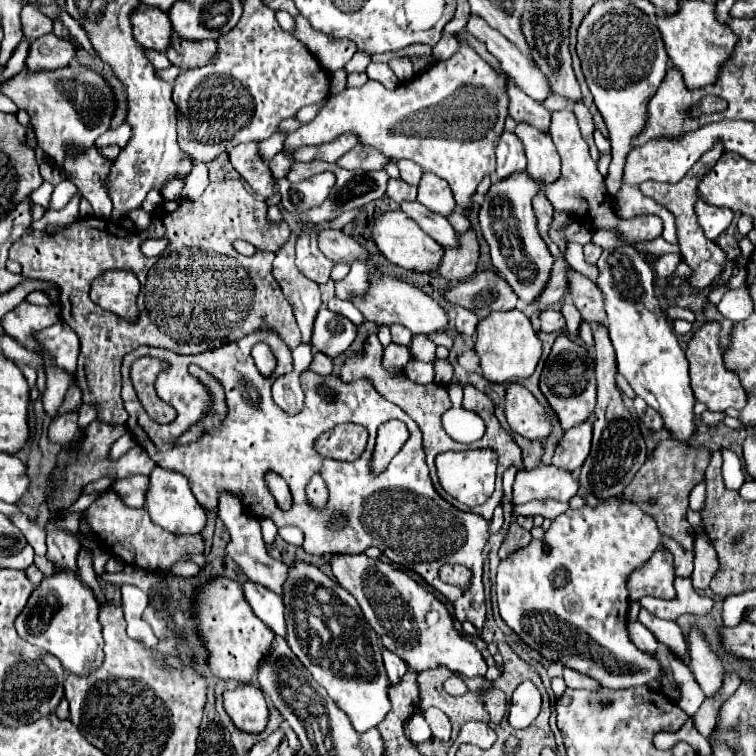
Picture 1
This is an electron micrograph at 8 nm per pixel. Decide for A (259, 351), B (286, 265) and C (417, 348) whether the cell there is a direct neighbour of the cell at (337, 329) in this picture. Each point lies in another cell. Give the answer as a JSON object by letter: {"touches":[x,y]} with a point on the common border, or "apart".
{"A":"apart","B":{"touches":[312,322]},"C":"apart"}

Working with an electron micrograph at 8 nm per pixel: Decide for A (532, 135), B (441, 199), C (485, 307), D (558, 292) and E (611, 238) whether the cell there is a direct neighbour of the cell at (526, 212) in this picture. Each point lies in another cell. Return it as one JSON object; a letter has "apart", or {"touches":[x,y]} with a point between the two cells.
{"A":{"touches":[533,180]},"B":"apart","C":{"touches":[508,283]},"D":{"touches":[547,284]},"E":"apart"}

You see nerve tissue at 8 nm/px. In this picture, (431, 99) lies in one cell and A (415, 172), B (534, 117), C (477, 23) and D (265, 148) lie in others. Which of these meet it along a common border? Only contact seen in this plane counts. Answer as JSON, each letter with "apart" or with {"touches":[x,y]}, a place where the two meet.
{"A":{"touches":[411,161]},"B":{"touches":[508,97]},"C":{"touches":[506,74]},"D":{"touches":[279,151]}}

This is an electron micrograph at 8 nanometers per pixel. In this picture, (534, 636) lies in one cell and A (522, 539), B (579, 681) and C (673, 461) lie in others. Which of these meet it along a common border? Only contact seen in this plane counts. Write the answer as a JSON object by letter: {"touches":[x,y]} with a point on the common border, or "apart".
{"A":{"touches":[515,550]},"B":{"touches":[585,675]},"C":{"touches":[644,512]}}

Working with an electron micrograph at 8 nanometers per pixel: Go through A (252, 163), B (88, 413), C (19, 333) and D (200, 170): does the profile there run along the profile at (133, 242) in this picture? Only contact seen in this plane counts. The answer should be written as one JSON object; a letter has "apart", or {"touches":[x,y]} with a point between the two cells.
{"A":{"touches":[253,192]},"B":{"touches":[94,405]},"C":{"touches":[59,312]},"D":{"touches":[199,196]}}

